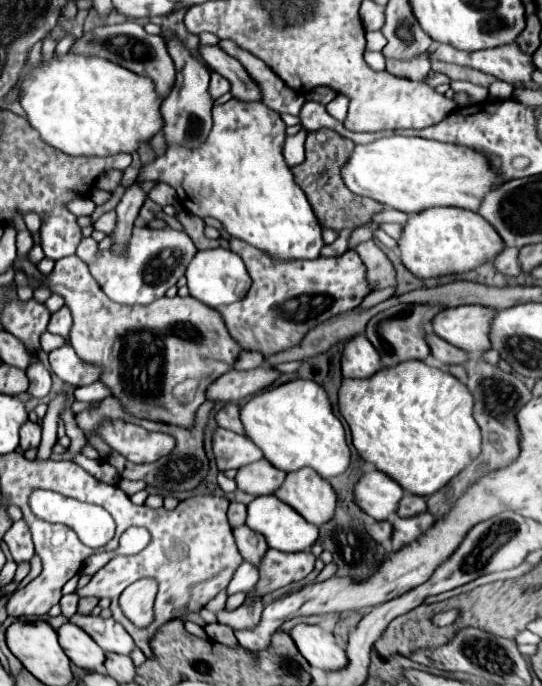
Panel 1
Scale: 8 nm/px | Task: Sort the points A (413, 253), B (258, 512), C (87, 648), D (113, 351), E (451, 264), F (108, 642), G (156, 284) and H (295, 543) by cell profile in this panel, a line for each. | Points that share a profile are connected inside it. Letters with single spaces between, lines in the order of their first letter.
A E
B H
C
D
F
G

